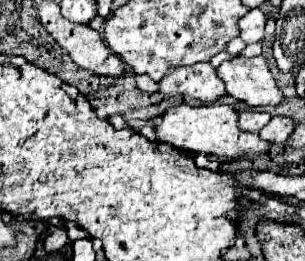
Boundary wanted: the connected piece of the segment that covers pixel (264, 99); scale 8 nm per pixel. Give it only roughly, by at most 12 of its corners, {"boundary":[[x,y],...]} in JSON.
{"boundary":[[263,56],[217,68],[233,98],[249,106],[283,100]]}

